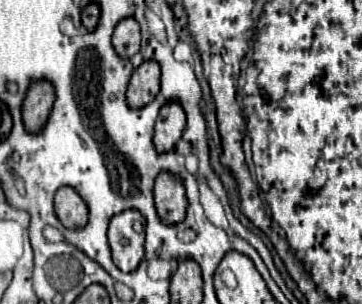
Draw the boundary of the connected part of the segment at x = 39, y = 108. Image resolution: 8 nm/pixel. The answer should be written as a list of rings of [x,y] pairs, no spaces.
[[[34,82],[28,88],[24,106],[22,106],[22,120],[26,126],[26,132],[36,134],[44,128],[50,110],[54,104],[54,88],[50,82]]]

